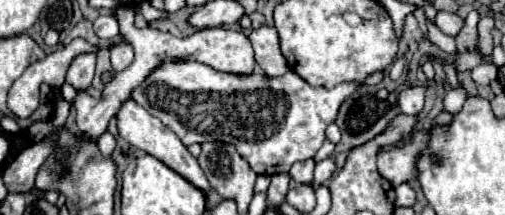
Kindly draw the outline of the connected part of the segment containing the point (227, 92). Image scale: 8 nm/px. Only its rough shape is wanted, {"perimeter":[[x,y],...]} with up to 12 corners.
{"perimeter":[[165,61],[133,91],[183,145],[257,175],[311,159],[361,83]]}

